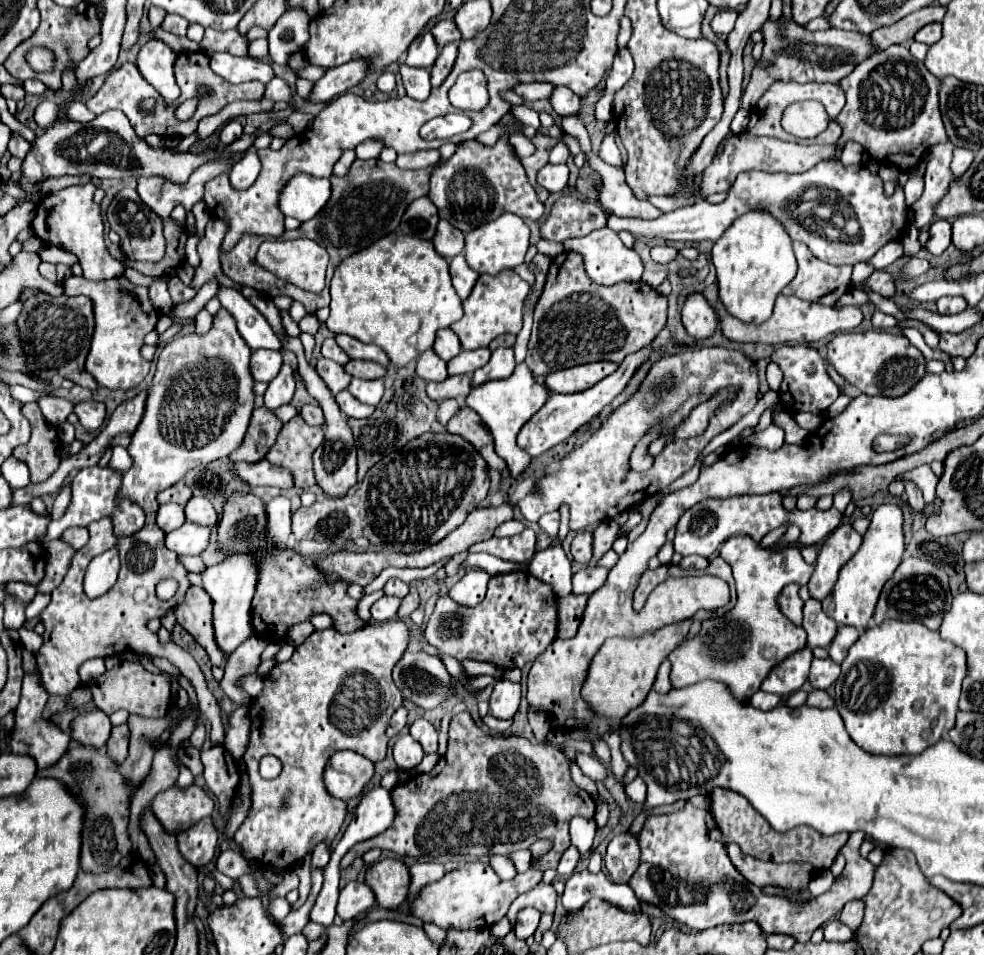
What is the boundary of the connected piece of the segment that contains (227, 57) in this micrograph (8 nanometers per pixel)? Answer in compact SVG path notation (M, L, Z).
M214 53L210 57L210 67L216 75L230 83L244 83L244 81L260 81L268 83L274 77L274 71L268 63L260 59L246 57L234 57L230 53Z

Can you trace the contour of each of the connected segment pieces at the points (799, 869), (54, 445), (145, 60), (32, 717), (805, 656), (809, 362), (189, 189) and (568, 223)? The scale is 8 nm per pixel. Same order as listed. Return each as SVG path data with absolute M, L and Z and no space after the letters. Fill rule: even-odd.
M728 843L728 857L734 863L734 867L738 867L738 871L754 885L764 887L764 885L780 885L780 887L806 887L808 881L814 875L814 869L798 863L768 863L768 861L760 861L756 857L744 855L740 851L740 847L736 847L736 843Z
M24 403L22 415L32 425L32 437L26 445L18 445L12 455L28 465L32 483L42 483L60 465L60 437L56 427L44 419L36 403Z
M160 39L148 41L136 59L140 75L166 99L174 101L180 95L180 89L174 81L174 61L176 53Z
M40 671L34 673L26 673L24 675L24 685L22 685L22 699L20 705L14 711L14 727L10 731L10 751L18 753L18 755L30 755L36 759L38 767L46 767L56 763L56 759L60 759L60 755L64 755L64 751L70 745L70 735L64 733L54 721L44 719L42 711L48 703L48 691L42 685L42 675Z
M804 647L804 649L788 655L764 679L762 691L776 693L780 697L786 697L786 695L798 691L808 679L810 661L812 661L812 649L810 647Z
M784 345L780 349L774 351L772 355L772 361L776 361L782 371L784 371L784 381L782 381L782 389L780 389L780 395L782 393L790 393L796 403L800 405L802 401L822 401L826 403L826 409L838 399L838 395L842 393L840 387L828 377L826 373L826 363L824 363L824 357L820 355L820 351L812 349L812 347L804 347L804 345Z
M236 153L230 161L222 161L222 163L208 161L208 163L200 165L198 169L194 169L184 185L174 183L166 177L160 177L160 175L152 175L152 177L142 175L136 179L138 195L162 219L169 218L174 207L178 207L178 205L184 205L186 211L192 211L192 207L198 201L202 201L202 197L204 197L204 185L210 179L218 177L220 173L230 171L232 163L238 161L240 157L242 155Z
M564 195L554 203L548 219L542 223L542 237L558 243L566 237L588 235L604 225L606 217L600 207L584 203L576 195Z

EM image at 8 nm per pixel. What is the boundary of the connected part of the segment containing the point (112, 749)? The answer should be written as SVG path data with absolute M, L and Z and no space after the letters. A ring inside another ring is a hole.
M120 725L120 727L112 727L110 739L108 739L108 753L112 759L116 761L124 761L128 755L128 741L130 741L130 731L128 725Z

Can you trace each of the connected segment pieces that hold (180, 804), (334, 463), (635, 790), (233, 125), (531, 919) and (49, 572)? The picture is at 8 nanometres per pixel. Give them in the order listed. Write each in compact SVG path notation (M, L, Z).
M192 785L184 791L176 791L176 787L170 787L168 791L154 797L150 809L160 825L164 825L164 831L178 835L180 831L196 825L200 819L210 817L214 799L198 785Z
M288 337L282 345L284 345L284 349L292 349L296 353L296 357L298 357L298 371L304 377L306 389L320 403L320 407L324 411L324 417L326 417L326 437L324 437L324 443L312 455L316 483L320 485L320 489L326 495L330 495L330 497L344 497L356 485L356 447L354 447L352 431L350 431L350 427L346 423L346 415L336 405L334 395L328 391L326 383L320 379L320 375L316 373L316 369L304 357L304 347L302 347L300 339L298 337Z
M636 777L636 779L626 787L626 795L628 795L634 803L644 803L644 799L646 799L646 787L644 787L644 781Z
M230 121L228 125L224 125L224 129L220 131L220 141L224 145L230 145L232 141L236 141L242 135L242 125L238 121Z
M526 907L518 913L518 921L516 921L516 927L514 927L514 933L518 939L528 939L536 927L538 927L538 921L540 921L540 911L532 909L532 907Z
M62 539L44 543L44 549L48 551L48 563L46 563L44 579L38 583L38 591L50 593L64 579L76 551Z

